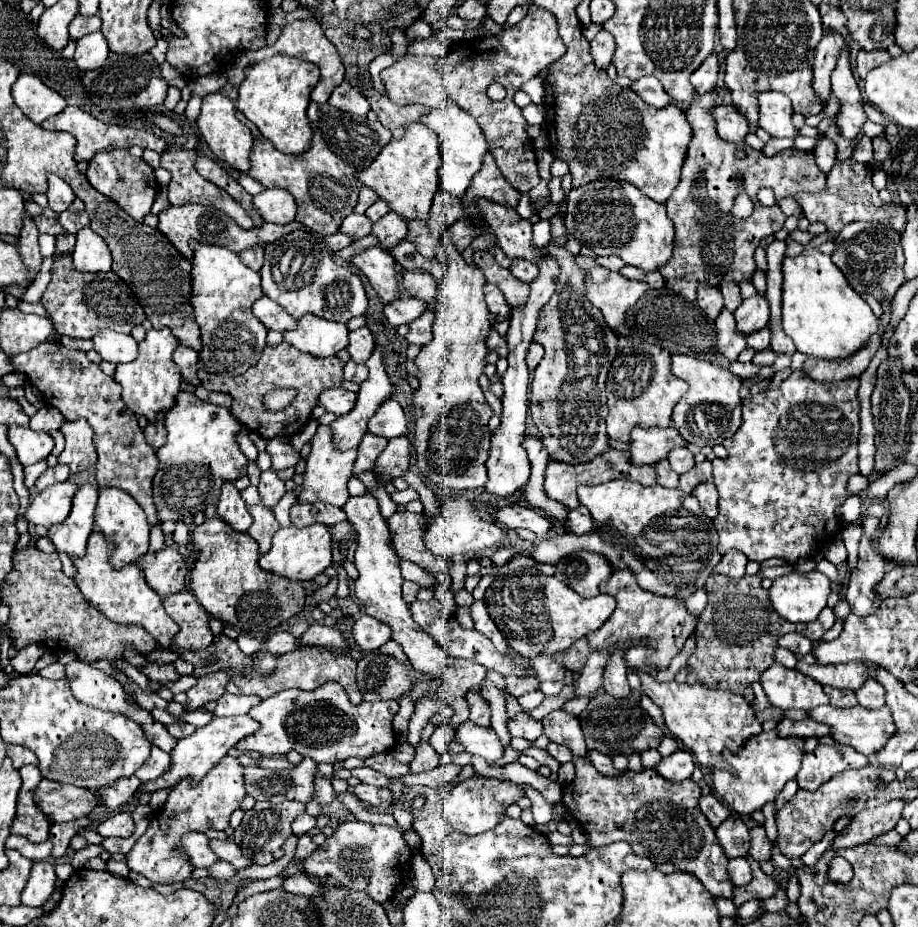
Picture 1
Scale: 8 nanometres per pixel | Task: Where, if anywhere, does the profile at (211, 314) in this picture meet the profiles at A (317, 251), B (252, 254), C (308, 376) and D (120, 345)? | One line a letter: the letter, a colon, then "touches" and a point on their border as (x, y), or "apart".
A: touches (261, 282)
B: touches (246, 263)
C: touches (235, 374)
D: apart

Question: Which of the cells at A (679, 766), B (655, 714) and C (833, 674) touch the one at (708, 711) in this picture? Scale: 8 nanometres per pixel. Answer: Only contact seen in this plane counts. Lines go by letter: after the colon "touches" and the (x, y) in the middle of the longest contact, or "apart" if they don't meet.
A: touches (690, 753)
B: touches (657, 706)
C: apart

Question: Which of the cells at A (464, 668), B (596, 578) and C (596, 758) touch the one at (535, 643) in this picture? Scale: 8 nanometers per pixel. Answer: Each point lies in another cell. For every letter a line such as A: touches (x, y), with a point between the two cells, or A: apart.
A: apart
B: touches (573, 589)
C: apart

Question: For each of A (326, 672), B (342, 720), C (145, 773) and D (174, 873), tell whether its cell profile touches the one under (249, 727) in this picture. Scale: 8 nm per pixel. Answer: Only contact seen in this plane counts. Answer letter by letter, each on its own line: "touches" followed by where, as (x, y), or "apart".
A: apart
B: touches (251, 733)
C: touches (164, 774)
D: touches (201, 777)

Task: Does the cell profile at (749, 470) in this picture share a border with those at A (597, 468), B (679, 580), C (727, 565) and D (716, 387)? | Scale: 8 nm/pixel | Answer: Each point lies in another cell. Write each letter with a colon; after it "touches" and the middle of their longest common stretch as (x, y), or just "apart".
A: apart
B: touches (717, 537)
C: touches (737, 550)
D: touches (740, 424)

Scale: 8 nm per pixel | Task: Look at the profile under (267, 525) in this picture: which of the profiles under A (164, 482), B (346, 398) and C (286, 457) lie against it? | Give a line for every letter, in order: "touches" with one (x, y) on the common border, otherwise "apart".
A: apart
B: apart
C: apart

